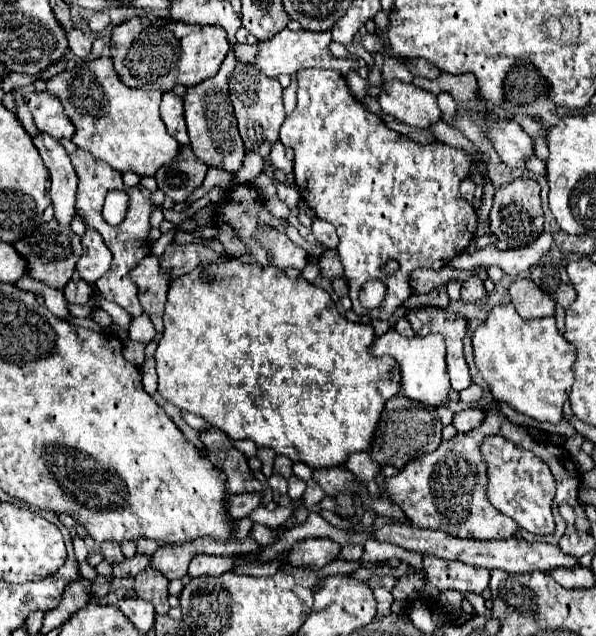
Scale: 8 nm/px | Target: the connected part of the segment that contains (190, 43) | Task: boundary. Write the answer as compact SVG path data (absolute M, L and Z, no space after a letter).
M130 17L112 29L110 59L122 83L134 89L158 87L158 91L172 91L176 85L194 87L218 73L224 57L230 51L226 31L214 25L188 25L170 17Z

